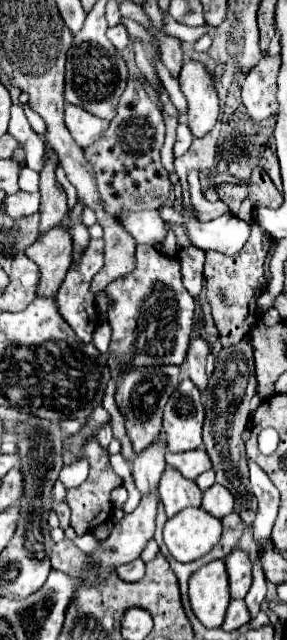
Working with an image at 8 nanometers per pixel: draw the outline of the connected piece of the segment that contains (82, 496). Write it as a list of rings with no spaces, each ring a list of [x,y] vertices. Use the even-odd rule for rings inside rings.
[[[90,438],[86,444],[84,444],[84,450],[81,451],[79,456],[70,454],[67,450],[63,452],[63,461],[65,464],[69,464],[69,459],[88,458],[90,460],[90,474],[88,478],[78,486],[78,488],[70,488],[66,490],[66,502],[70,504],[72,508],[72,520],[70,520],[70,526],[76,530],[78,536],[84,536],[88,532],[94,532],[94,528],[100,524],[100,522],[106,522],[110,516],[112,516],[112,502],[110,502],[110,492],[122,484],[122,478],[112,470],[110,462],[108,462],[108,454],[100,448],[98,440],[96,438]]]

